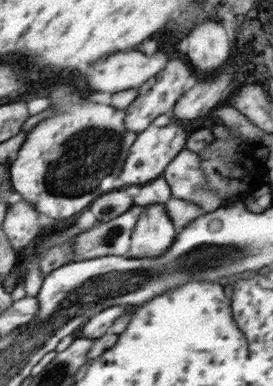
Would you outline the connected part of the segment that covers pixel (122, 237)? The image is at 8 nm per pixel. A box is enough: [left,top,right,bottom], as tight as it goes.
[75,205,143,261]

